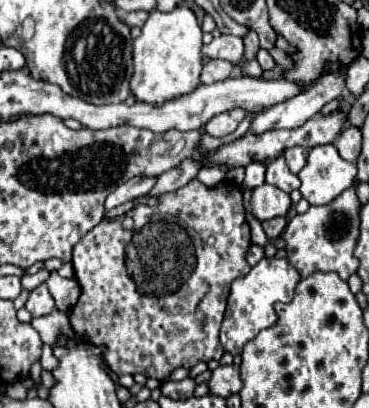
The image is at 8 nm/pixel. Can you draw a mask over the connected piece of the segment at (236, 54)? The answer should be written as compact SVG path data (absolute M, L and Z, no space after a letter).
M236 35L214 37L210 45L202 47L202 55L210 57L210 59L224 59L230 63L240 63L242 51L244 51L244 43Z

